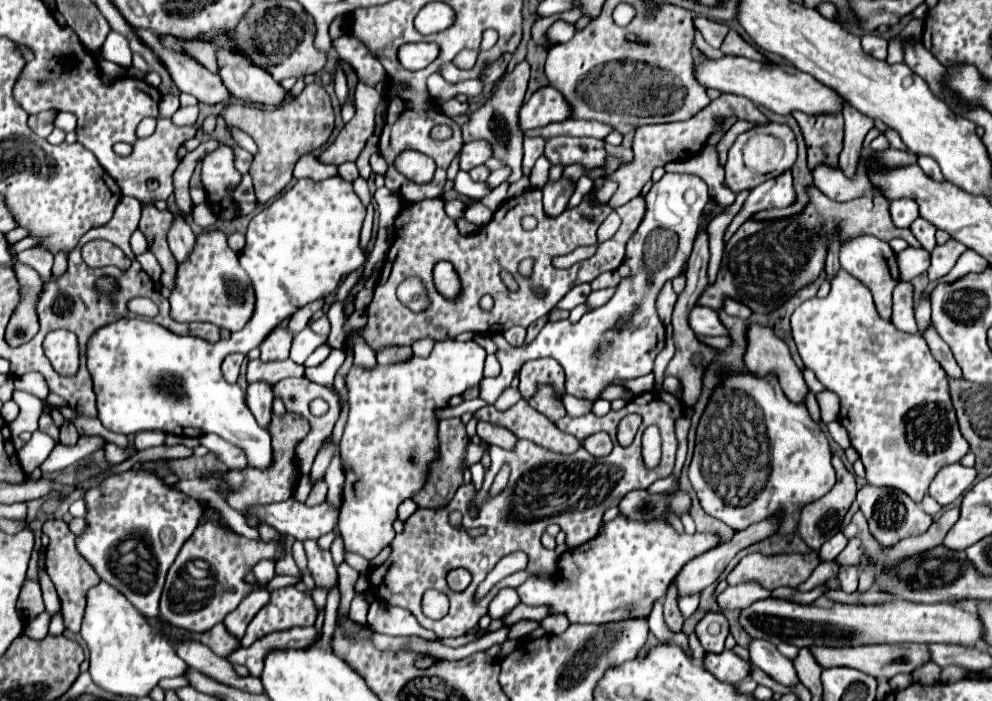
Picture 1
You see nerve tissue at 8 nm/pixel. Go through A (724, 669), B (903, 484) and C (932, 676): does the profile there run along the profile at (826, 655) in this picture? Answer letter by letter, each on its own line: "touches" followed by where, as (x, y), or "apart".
A: apart
B: apart
C: touches (920, 667)

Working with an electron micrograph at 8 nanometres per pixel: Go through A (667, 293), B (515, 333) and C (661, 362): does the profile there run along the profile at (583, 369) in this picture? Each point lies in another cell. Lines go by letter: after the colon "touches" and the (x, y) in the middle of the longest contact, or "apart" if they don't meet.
A: touches (656, 303)
B: touches (509, 342)
C: touches (657, 355)

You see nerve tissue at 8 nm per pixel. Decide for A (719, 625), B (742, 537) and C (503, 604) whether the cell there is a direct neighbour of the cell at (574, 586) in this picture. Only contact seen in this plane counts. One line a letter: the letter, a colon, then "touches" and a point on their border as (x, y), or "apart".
A: apart
B: touches (694, 557)
C: touches (518, 595)

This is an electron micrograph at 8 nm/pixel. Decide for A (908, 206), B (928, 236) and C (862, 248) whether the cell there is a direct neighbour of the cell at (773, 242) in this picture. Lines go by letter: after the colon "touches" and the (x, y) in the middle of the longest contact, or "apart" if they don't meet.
A: touches (892, 221)
B: touches (915, 237)
C: touches (864, 235)

